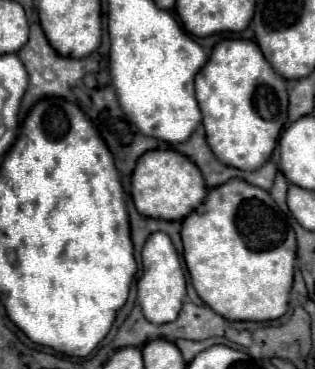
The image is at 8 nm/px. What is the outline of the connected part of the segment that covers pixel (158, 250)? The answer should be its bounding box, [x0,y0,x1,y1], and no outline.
[136,232,186,324]

